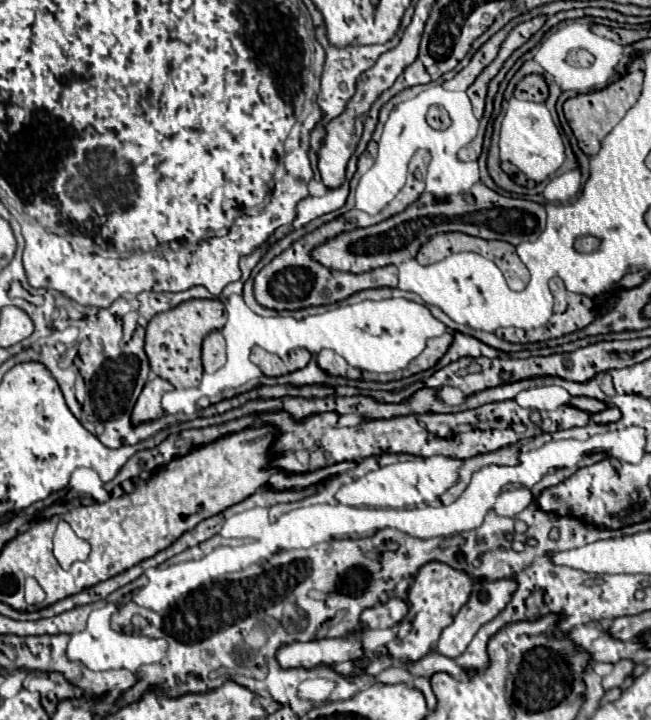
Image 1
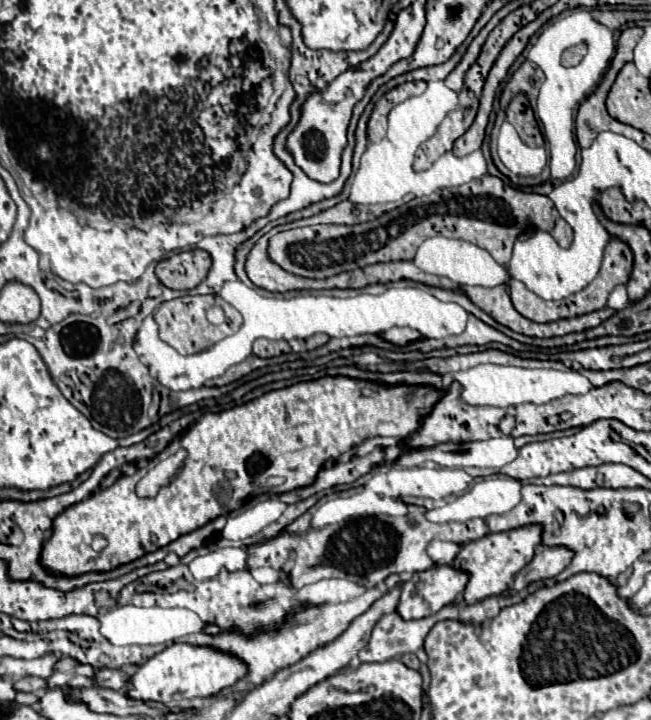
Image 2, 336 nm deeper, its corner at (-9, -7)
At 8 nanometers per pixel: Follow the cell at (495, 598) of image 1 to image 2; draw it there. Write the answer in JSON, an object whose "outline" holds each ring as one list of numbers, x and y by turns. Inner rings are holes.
{"outline":[[537,548,533,560,515,576,507,594,517,594,527,588,531,582,555,578,571,562,571,552,567,548]]}

